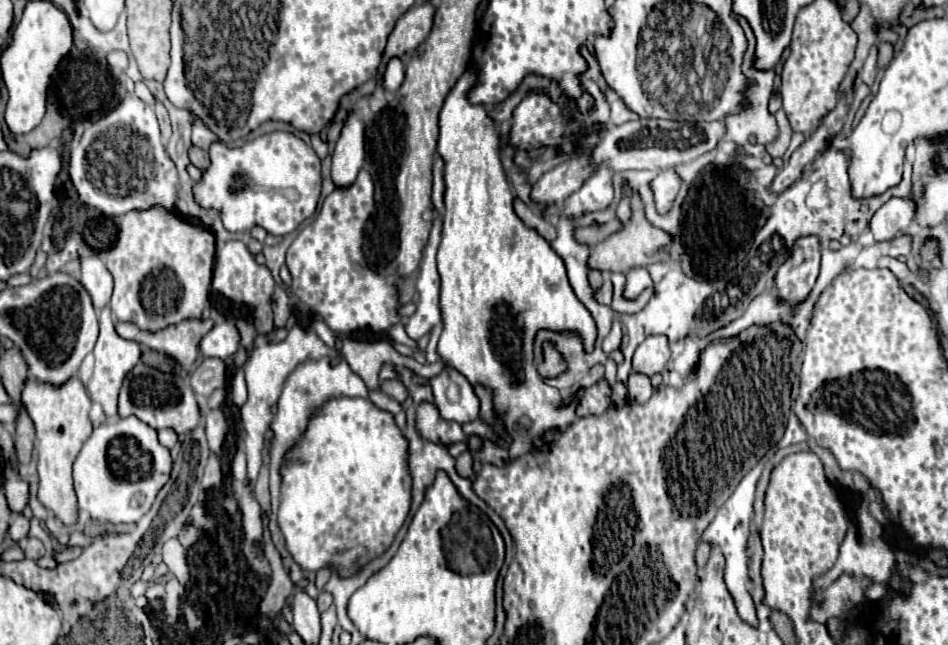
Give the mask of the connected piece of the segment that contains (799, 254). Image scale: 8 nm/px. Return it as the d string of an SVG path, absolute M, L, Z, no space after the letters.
M806 236L798 240L792 248L792 256L780 266L776 274L776 296L788 304L796 306L804 302L814 288L820 268L820 242L816 236Z

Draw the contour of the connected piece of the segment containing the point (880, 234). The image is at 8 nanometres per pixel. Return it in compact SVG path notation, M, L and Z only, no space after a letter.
M902 198L888 200L872 218L870 230L876 238L876 242L892 240L896 234L902 234L908 230L910 222L914 220L916 208L912 202Z

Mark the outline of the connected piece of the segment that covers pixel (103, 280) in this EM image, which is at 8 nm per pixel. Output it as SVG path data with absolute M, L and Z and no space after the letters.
M98 256L82 258L80 282L84 284L84 288L88 288L96 310L102 310L110 302L112 274L108 272L108 268L104 268L104 262Z

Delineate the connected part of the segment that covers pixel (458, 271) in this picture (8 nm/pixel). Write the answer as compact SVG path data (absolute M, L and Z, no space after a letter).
M468 68L464 72L464 76L458 80L458 84L450 90L442 110L440 110L440 138L438 138L438 152L440 156L446 160L446 196L444 196L444 202L446 202L446 214L444 214L444 224L442 224L442 240L440 240L440 246L438 246L438 272L442 276L442 294L440 294L440 308L442 308L442 324L444 324L444 330L442 330L442 336L438 340L438 354L440 354L440 364L442 366L450 366L450 368L456 368L458 372L462 372L470 384L482 384L486 388L492 390L492 402L494 402L494 414L502 420L508 436L512 438L510 442L510 458L518 458L522 454L528 454L532 452L534 448L542 446L544 444L544 432L548 430L554 430L556 434L560 434L562 430L566 430L578 416L576 416L576 404L578 400L582 398L584 394L584 388L580 388L576 392L576 396L572 398L570 404L564 404L564 398L560 394L558 388L546 384L538 370L536 370L536 364L534 364L534 340L536 340L536 332L538 330L552 330L552 332L574 332L580 336L582 340L582 346L584 346L584 352L592 352L594 350L594 342L596 342L596 322L592 318L592 314L584 308L584 304L576 298L570 282L568 282L568 276L566 276L566 266L564 266L564 260L552 250L552 246L530 226L526 226L514 212L512 208L512 192L510 192L510 184L506 180L506 174L504 174L504 168L500 164L500 138L498 138L498 130L496 130L496 124L488 118L484 106L474 106L474 104L468 104L466 100L466 92L468 88L472 88L472 84L476 82L476 72L472 72L472 68Z

